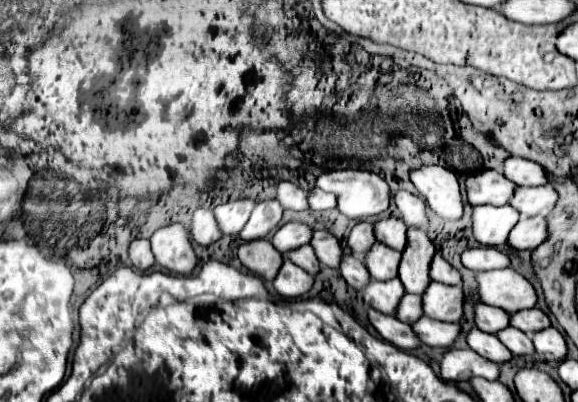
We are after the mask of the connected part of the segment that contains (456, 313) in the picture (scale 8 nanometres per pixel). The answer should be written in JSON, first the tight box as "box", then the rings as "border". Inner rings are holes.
{"box":[423,282,463,322],"border":[[[431,282],[423,294],[423,312],[429,318],[443,322],[459,322],[463,316],[463,288]]]}

